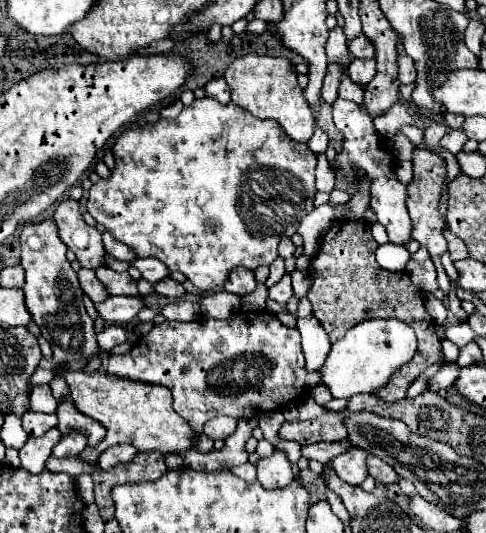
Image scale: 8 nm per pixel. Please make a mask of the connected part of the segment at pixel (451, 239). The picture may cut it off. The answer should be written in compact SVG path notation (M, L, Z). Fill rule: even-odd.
M447 229L443 231L443 235L445 235L447 243L449 243L449 251L451 251L451 259L453 259L453 261L459 261L459 259L467 259L467 257L469 257L467 247L465 247L465 243L463 243L459 237L451 235Z

